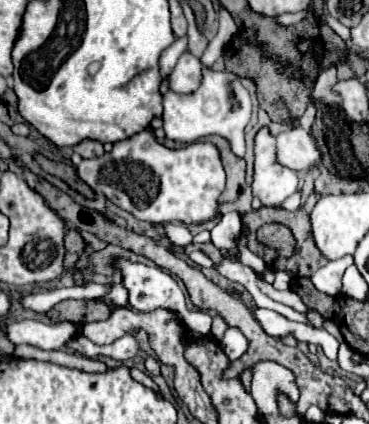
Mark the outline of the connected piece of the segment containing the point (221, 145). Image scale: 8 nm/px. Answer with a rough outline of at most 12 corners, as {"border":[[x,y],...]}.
{"border":[[222,137],[204,141],[218,145],[226,171],[222,205],[234,203],[244,185],[246,163],[232,155]]}

